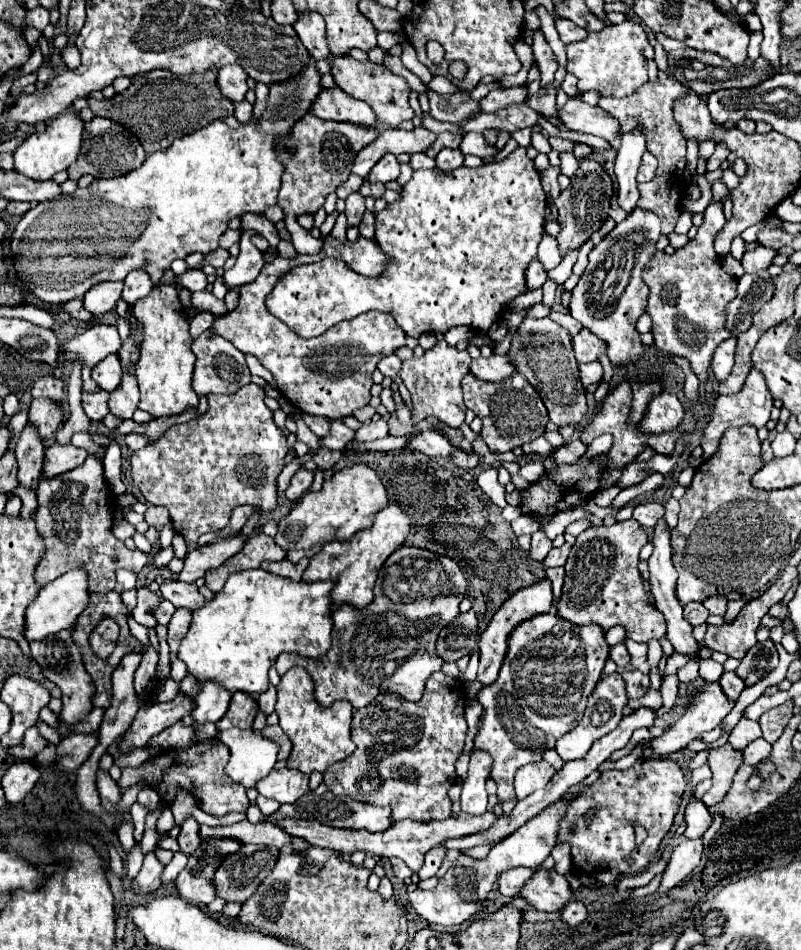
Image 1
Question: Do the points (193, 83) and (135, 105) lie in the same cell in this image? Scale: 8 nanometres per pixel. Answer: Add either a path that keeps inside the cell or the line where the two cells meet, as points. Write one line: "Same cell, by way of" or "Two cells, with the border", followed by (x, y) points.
Same cell, by way of (164, 95)

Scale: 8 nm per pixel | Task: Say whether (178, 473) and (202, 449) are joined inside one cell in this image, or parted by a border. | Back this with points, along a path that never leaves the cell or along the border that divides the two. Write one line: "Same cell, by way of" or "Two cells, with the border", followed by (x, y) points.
Same cell, by way of (191, 465), (196, 455)

